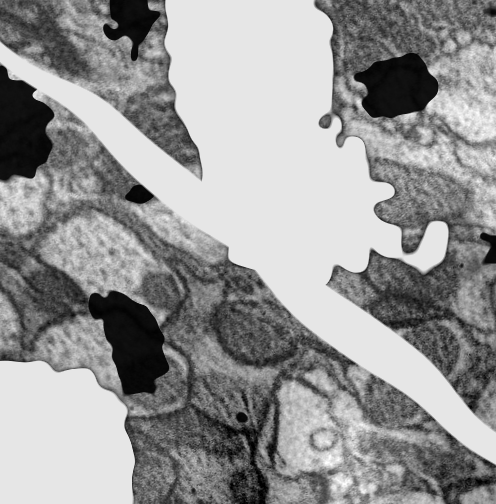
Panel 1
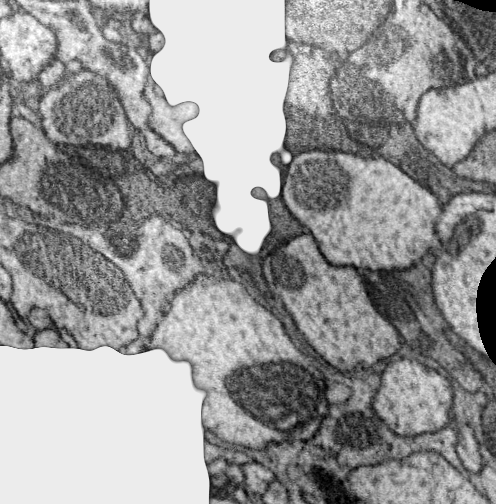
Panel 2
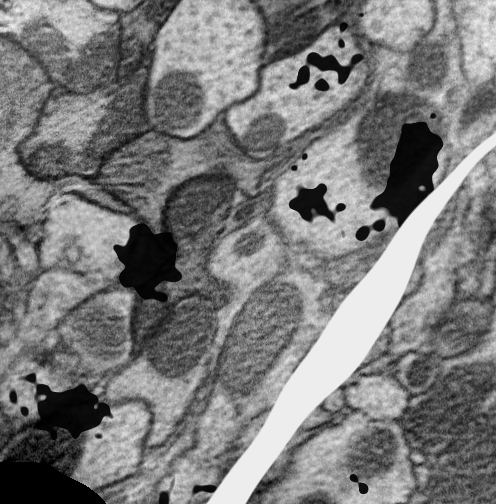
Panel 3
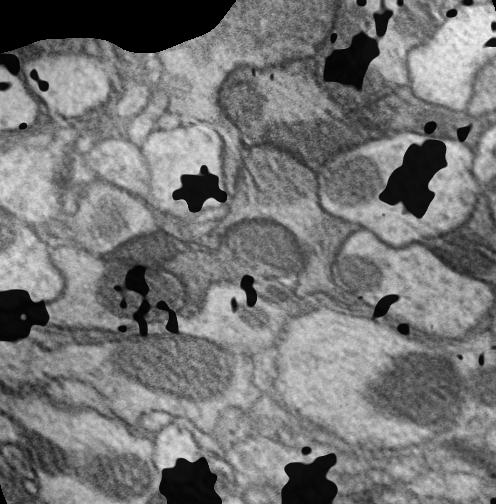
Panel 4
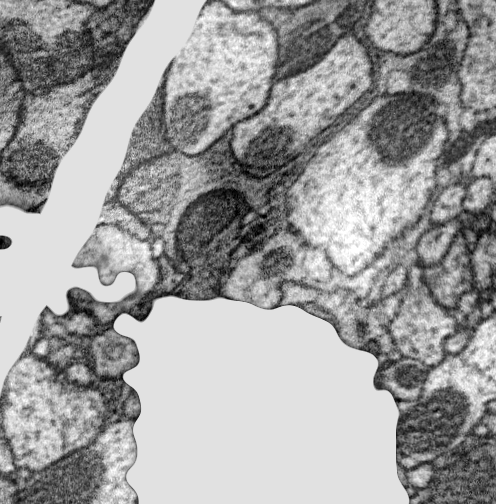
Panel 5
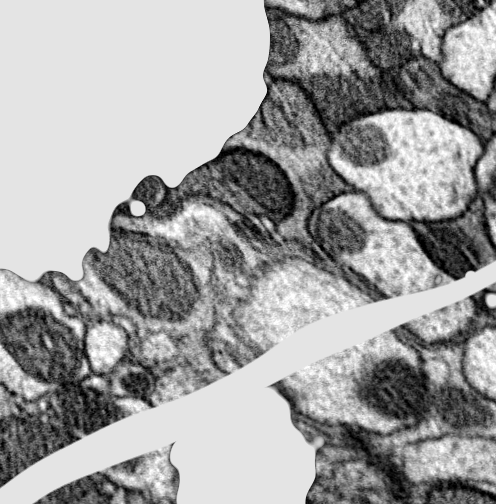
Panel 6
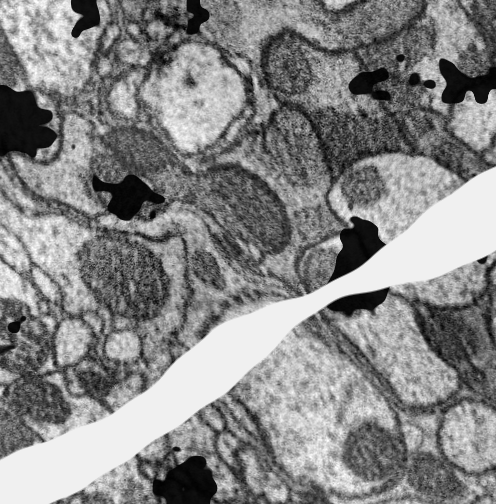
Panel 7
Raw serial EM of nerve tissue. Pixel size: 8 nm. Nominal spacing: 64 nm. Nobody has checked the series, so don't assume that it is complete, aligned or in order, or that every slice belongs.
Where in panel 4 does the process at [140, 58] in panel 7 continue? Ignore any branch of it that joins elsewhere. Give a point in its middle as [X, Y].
[80, 173]

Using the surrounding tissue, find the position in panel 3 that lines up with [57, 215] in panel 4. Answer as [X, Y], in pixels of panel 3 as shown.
[75, 375]

